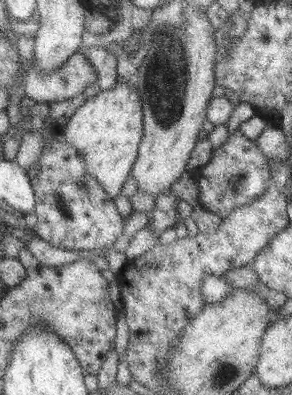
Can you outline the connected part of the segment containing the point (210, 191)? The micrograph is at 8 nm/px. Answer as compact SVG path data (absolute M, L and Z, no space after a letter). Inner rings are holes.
M237 128L223 145L214 150L211 161L196 170L195 183L200 190L200 204L223 220L236 208L255 201L266 192L271 178L270 164L261 153L255 140L251 140Z

